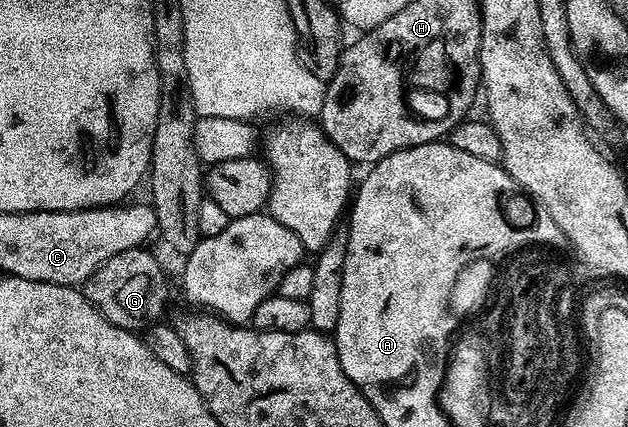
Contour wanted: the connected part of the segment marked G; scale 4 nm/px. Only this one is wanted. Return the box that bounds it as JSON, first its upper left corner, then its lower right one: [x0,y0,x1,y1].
[84,246,170,330]

